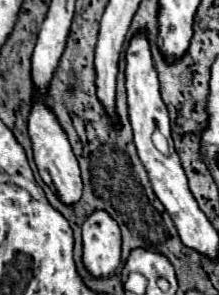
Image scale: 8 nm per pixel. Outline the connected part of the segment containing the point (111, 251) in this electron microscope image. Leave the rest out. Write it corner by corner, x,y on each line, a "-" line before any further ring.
102,210
90,214
82,226
84,266
94,278
112,278
120,264
120,228

